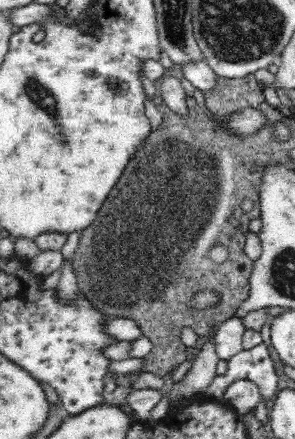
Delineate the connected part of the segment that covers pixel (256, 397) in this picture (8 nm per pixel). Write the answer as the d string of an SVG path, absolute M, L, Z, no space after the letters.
M240 380L227 385L217 403L221 403L223 409L229 408L238 420L254 412L260 401L260 388L251 381Z

